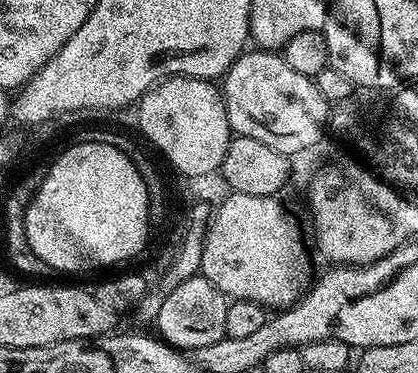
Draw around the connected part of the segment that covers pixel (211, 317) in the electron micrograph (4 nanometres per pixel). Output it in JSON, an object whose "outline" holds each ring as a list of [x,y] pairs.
{"outline":[[[203,274],[194,275],[169,289],[168,297],[159,301],[154,321],[154,328],[157,328],[155,331],[167,343],[173,348],[187,350],[210,346],[224,339],[229,301],[223,292],[219,292]]]}

